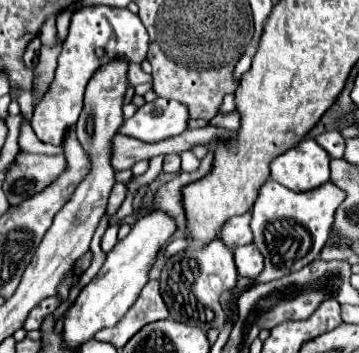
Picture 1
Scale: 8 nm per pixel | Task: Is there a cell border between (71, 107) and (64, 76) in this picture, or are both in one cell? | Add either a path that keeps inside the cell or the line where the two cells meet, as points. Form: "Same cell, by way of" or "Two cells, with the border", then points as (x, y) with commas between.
Same cell, by way of (73, 92)

